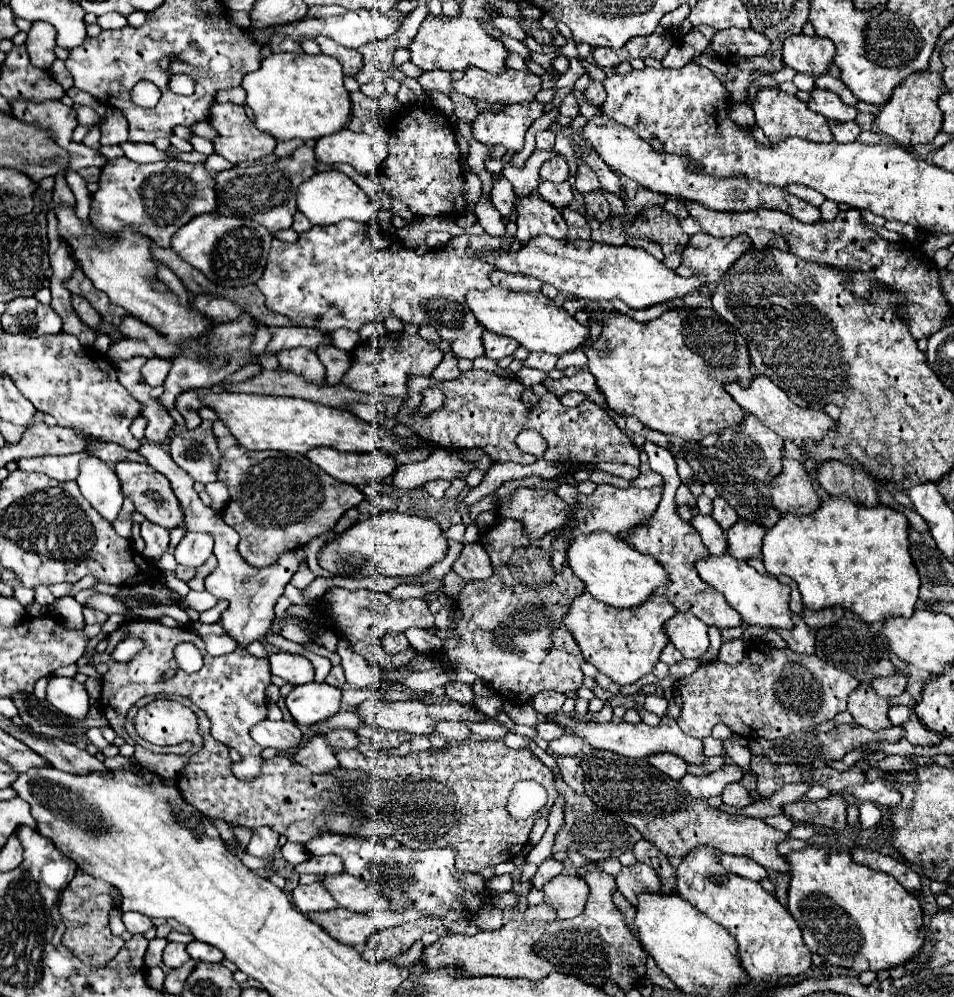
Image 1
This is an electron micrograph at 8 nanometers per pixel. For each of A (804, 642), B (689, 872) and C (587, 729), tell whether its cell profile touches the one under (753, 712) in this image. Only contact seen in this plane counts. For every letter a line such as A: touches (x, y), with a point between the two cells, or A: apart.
A: touches (798, 652)
B: apart
C: touches (685, 733)

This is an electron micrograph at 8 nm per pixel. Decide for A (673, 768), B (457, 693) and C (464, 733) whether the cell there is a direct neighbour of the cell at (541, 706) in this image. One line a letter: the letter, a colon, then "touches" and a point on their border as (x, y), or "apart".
A: apart
B: apart
C: apart

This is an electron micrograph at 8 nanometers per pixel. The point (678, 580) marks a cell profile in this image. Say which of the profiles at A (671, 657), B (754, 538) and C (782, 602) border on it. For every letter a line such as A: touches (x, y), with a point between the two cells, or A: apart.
A: apart
B: apart
C: touches (715, 589)

